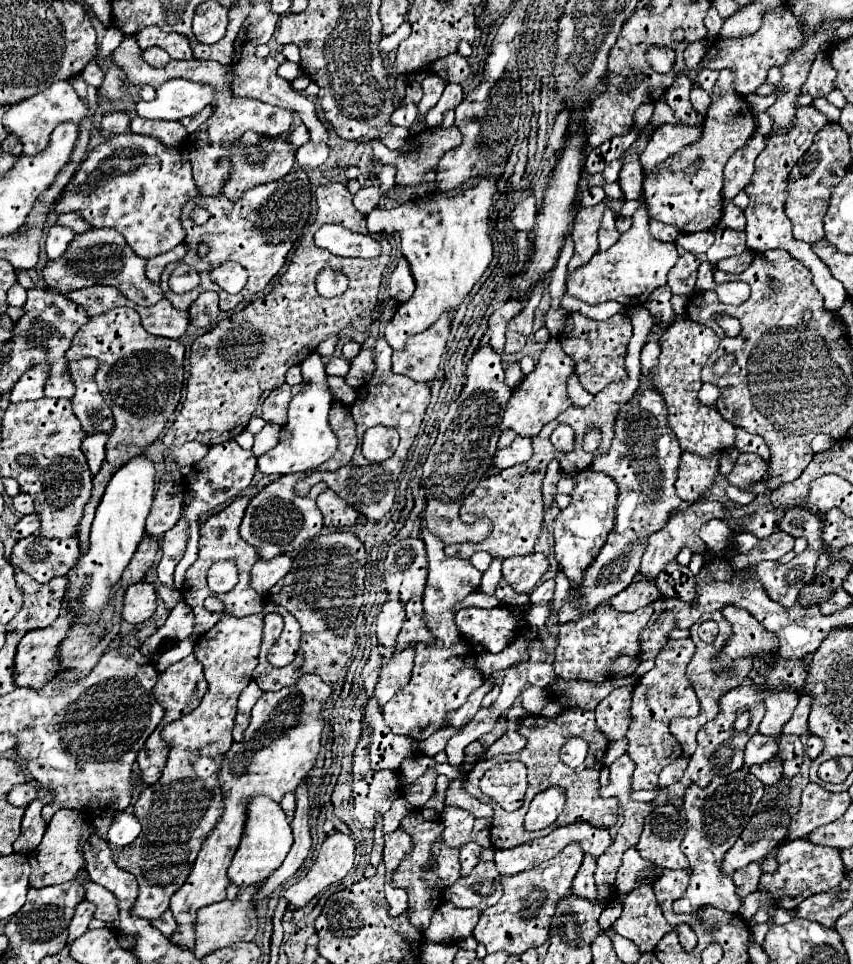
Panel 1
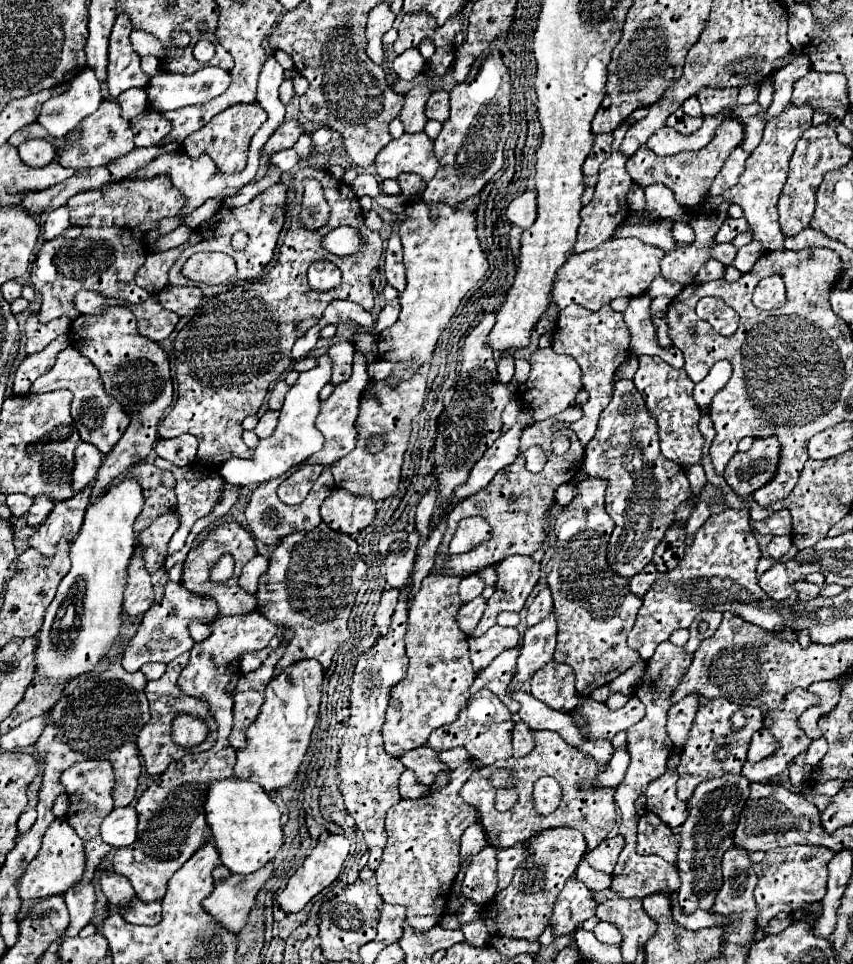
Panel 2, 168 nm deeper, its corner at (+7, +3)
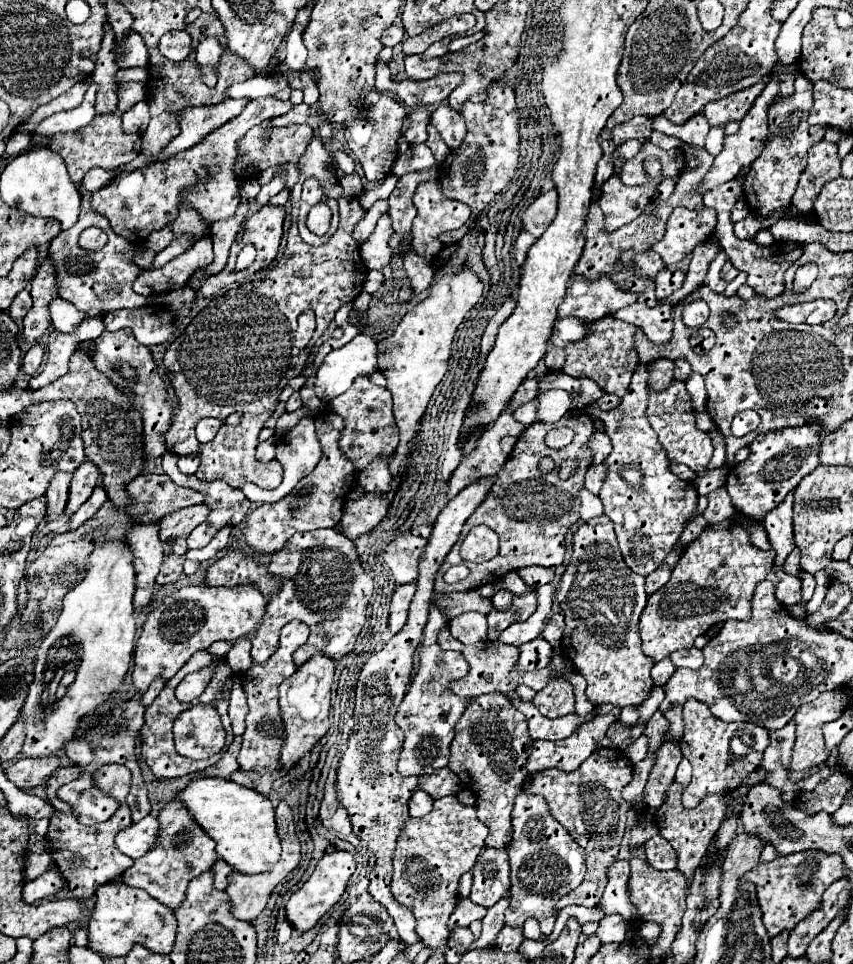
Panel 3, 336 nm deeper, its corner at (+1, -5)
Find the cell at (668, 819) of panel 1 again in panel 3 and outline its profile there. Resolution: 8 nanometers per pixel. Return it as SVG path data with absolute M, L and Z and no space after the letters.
M660 833L654 835L652 839L648 839L644 843L644 847L646 847L646 861L654 869L660 869L660 871L676 869L676 865L678 865L676 851L674 851L674 847Z

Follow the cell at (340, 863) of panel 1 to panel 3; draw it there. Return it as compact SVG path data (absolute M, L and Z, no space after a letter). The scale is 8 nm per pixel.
M332 851L332 853L326 853L314 873L310 875L310 879L290 897L290 901L286 903L286 917L288 921L298 929L298 931L308 931L312 929L318 919L342 897L344 889L346 889L346 883L350 879L350 875L354 873L356 869L356 861L354 861L354 855L348 853L348 851Z

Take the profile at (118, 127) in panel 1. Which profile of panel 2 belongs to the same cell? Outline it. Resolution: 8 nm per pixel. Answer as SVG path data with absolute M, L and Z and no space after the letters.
M102 101L100 103L100 109L96 113L92 113L90 117L86 117L80 125L80 135L76 141L68 141L68 135L64 137L58 137L58 139L52 139L48 137L46 129L40 125L40 123L32 123L32 125L26 125L24 129L16 131L12 137L10 137L10 145L18 147L22 145L26 139L34 139L34 137L40 137L40 139L46 139L50 141L56 151L58 151L58 163L62 167L72 167L72 169L86 169L86 167L96 167L96 165L106 165L122 155L126 155L128 151L134 149L134 133L130 129L130 123L124 121L120 117L120 109L114 101Z

